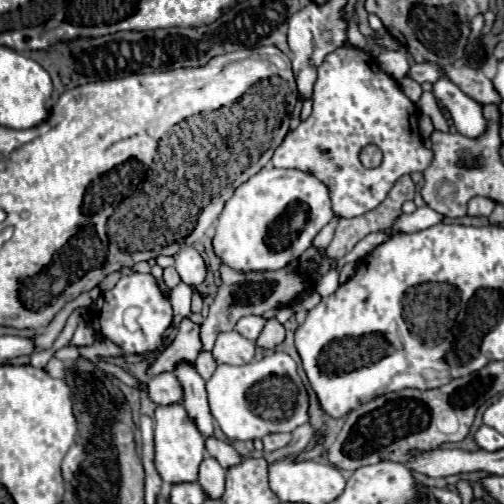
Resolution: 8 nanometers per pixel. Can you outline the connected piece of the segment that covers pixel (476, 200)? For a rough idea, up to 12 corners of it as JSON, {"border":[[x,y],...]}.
{"border":[[487,197],[469,201],[469,215],[489,217],[495,201]]}

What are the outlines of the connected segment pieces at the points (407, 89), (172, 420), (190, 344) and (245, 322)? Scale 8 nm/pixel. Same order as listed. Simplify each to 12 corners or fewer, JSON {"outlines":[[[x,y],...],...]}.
{"outlines":[[[409,77],[399,81],[413,103],[421,97],[421,85]],[[181,403],[155,409],[155,467],[197,481],[205,437]],[[183,319],[175,341],[157,355],[149,373],[195,361],[203,343],[199,325]],[[257,315],[241,317],[235,331],[255,341],[265,321]]]}

